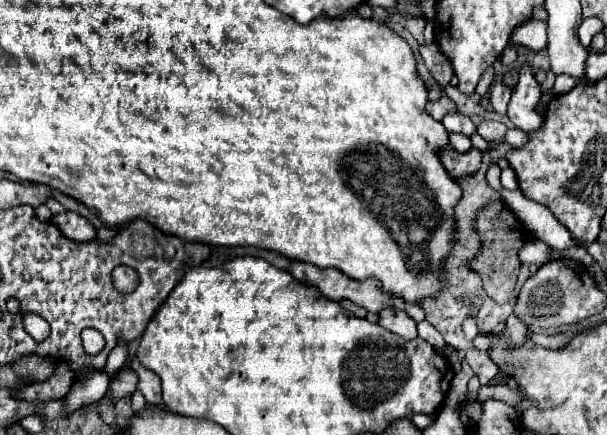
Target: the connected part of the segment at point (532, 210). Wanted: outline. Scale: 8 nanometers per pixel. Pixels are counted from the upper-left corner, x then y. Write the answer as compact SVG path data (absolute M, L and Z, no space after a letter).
M492 164L488 170L488 184L496 192L500 192L506 208L510 208L512 214L522 222L522 226L528 232L532 232L538 240L542 240L554 248L574 246L570 232L552 216L552 212L546 206L524 198L520 190L506 190L500 184L500 168L496 164Z

